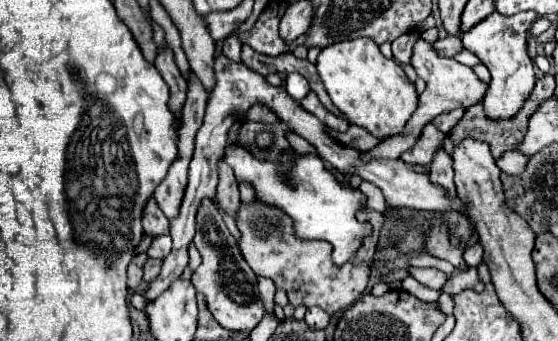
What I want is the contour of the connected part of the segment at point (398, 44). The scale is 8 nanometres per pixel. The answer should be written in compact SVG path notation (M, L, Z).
M418 30L406 33L398 37L392 42L392 54L394 54L394 60L398 62L408 62L410 60L410 54L412 54L413 46L415 42L420 38L420 32Z

